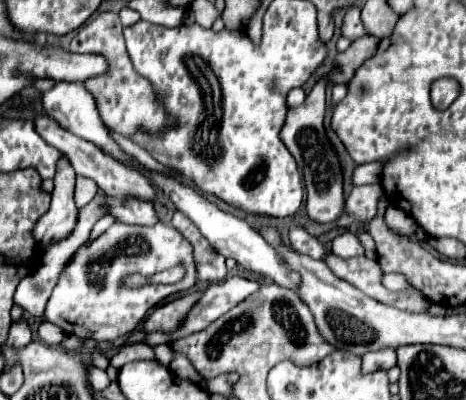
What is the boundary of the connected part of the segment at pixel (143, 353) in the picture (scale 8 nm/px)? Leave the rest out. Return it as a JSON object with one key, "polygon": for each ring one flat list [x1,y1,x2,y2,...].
{"polygon":[[144,343,122,345,122,347,116,351,116,355,110,359,110,365,116,367,116,369,120,369,120,367,124,367,124,365,130,363,130,361,140,361,140,359,156,359,156,357,154,357,152,349,150,349,148,345,144,345]]}

